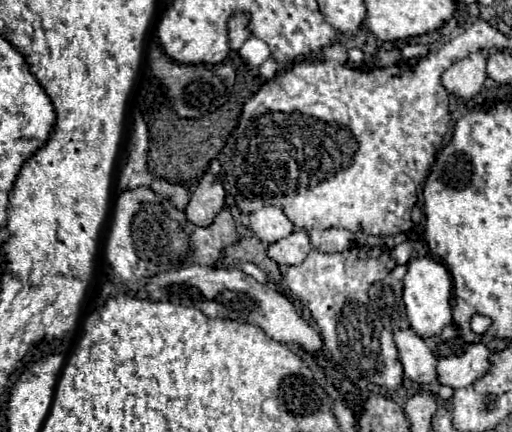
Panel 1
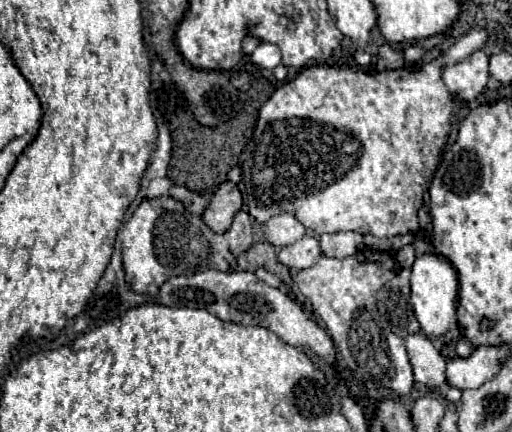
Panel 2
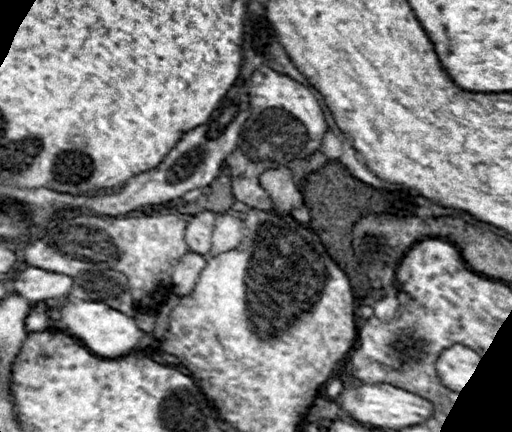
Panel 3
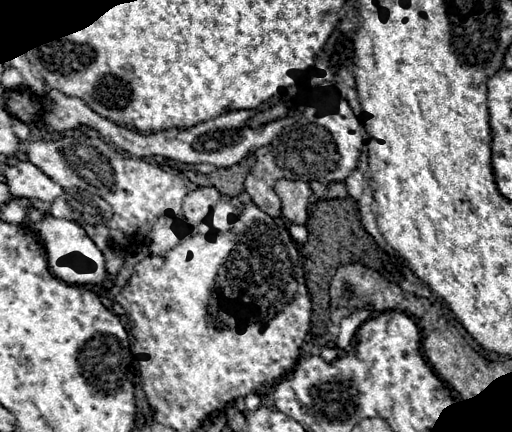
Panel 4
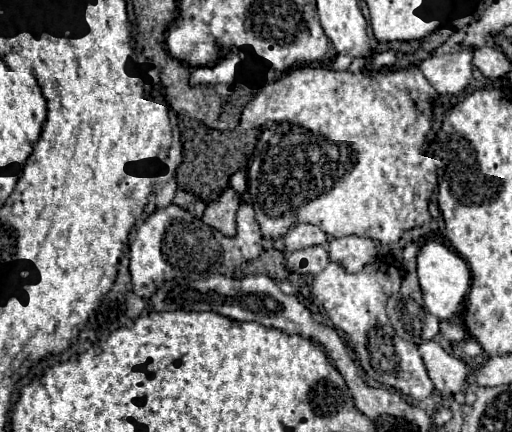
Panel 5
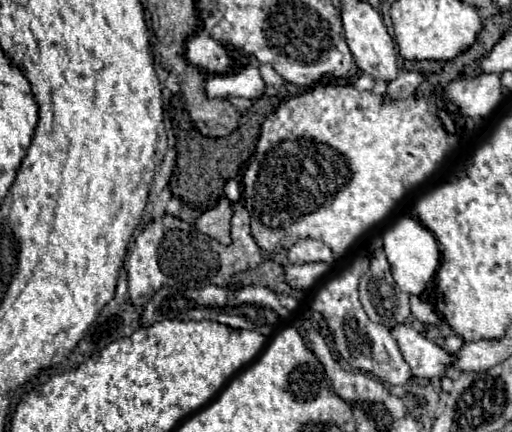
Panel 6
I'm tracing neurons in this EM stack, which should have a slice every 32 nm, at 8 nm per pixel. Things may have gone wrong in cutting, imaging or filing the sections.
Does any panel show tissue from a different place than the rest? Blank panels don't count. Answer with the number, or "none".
none

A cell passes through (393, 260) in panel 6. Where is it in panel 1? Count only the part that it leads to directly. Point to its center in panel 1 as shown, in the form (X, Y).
(428, 285)

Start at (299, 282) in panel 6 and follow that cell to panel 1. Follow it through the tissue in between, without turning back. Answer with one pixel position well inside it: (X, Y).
(291, 251)

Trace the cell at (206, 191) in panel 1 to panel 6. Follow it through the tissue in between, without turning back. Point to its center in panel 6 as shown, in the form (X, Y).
(216, 223)

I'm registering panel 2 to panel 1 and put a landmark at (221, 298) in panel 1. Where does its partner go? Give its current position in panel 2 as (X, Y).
(234, 302)

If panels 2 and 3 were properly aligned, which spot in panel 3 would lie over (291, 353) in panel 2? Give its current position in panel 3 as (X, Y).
(121, 174)

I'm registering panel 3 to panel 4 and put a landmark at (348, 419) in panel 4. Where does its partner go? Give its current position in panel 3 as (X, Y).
(428, 358)

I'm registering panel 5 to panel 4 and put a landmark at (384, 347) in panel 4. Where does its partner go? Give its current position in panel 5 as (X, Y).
(205, 35)

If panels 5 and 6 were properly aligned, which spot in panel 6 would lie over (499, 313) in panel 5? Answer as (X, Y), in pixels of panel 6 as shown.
(471, 294)

